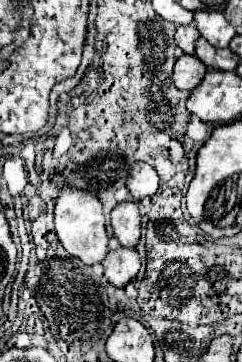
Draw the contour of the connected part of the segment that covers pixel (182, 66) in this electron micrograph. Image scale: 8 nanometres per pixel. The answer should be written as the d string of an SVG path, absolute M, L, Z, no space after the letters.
M182 55L174 65L174 85L182 91L192 91L206 75L206 65L196 55Z

